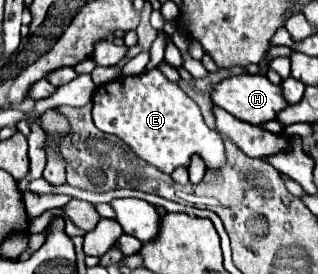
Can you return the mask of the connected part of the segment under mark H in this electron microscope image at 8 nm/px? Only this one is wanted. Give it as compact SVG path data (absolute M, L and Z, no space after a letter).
M239 75L239 77L225 79L213 89L211 99L215 105L229 111L233 117L251 125L263 125L267 121L273 121L277 113L289 105L283 97L281 85L273 85L265 75Z

